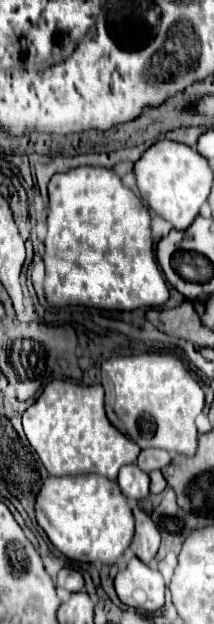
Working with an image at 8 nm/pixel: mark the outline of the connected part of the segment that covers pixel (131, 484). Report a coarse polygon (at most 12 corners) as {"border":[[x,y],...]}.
{"border":[[123,465],[117,477],[131,501],[149,495],[149,475],[137,465]]}

